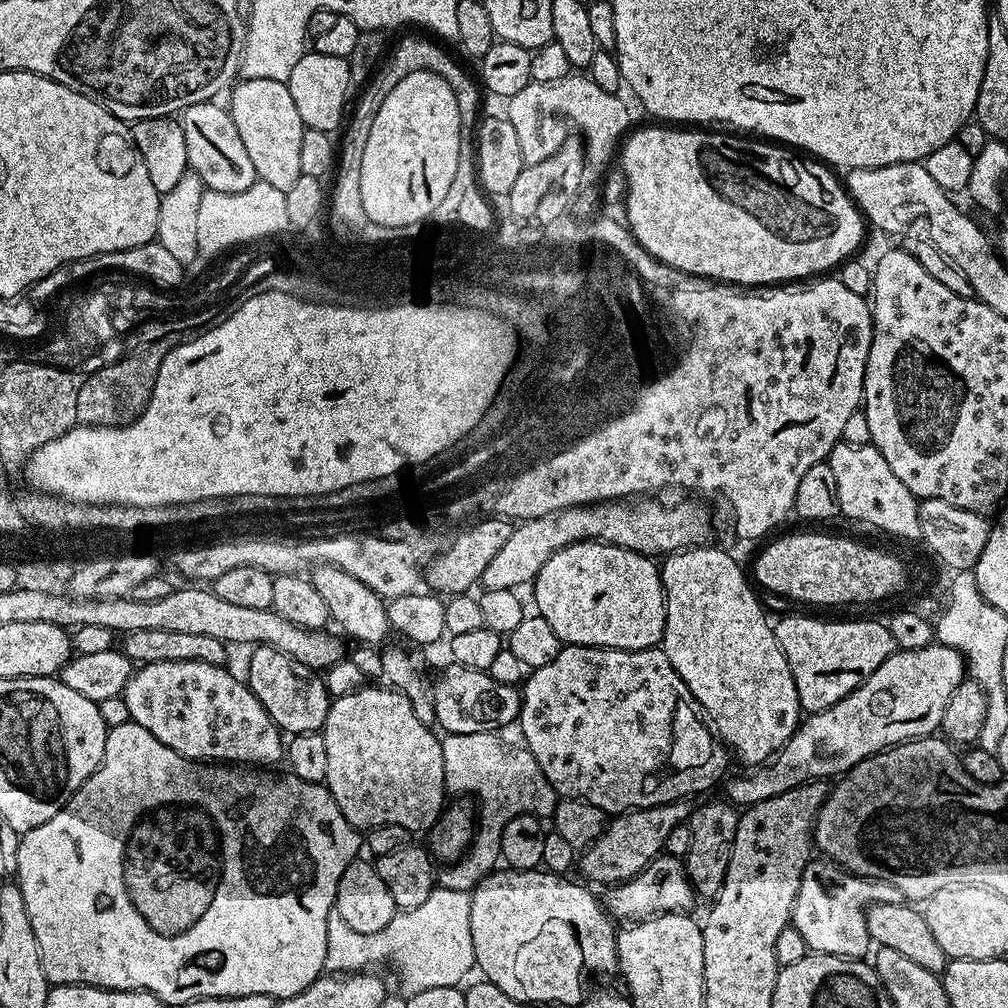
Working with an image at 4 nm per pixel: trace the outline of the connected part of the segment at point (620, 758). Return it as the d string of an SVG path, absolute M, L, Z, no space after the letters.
M569 644L561 647L554 662L531 669L520 693L518 727L528 743L526 751L536 759L557 797L584 801L604 814L623 814L659 805L652 796L652 784L656 784L652 776L656 776L656 764L668 752L668 740L672 740L668 720L672 716L705 715L686 682L670 666L663 647L622 650Z

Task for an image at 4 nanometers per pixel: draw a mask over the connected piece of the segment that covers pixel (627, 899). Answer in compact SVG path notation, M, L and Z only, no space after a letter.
M661 854L640 871L633 880L624 880L607 889L608 897L602 903L609 913L620 922L639 922L664 912L687 913L688 907L698 896L692 887L685 865L675 856Z

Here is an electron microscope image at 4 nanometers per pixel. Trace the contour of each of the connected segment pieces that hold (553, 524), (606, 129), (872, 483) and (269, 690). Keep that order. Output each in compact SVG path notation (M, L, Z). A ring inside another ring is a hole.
M632 498L586 504L583 508L563 508L561 512L517 523L502 550L498 550L498 554L494 554L493 560L486 565L486 570L482 570L479 583L490 590L516 590L521 587L519 584L531 585L554 553L580 540L616 544L619 548L628 548L653 558L709 543L712 524L708 521L707 510L698 501L659 504L656 500L659 499Z
M570 74L558 82L542 82L535 85L534 91L536 91L536 137L532 140L532 148L530 144L524 150L525 161L529 164L542 162L562 146L563 140L570 133L570 127L564 121L564 116L580 116L578 128L584 139L587 159L592 162L606 159L611 152L613 155L614 149L629 131L628 108L619 100L620 96L615 92L602 90L602 87L596 85L587 75Z
M835 444L827 461L830 470L834 470L834 483L838 485L840 516L849 516L852 520L865 520L892 536L901 536L904 540L921 539L920 505L906 486L894 475L894 470L886 463L886 458L871 444Z
M256 646L251 649L252 657L248 660L248 689L262 702L266 714L281 733L297 736L307 732L320 732L326 722L330 697L323 679L313 669L302 666L290 654L274 650L267 646Z

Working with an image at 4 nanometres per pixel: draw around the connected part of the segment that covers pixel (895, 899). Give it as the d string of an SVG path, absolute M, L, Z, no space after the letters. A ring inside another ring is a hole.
M813 858L802 874L790 924L798 930L798 934L802 934L802 938L806 938L809 953L825 952L858 960L867 957L873 947L870 930L866 926L869 908L873 904L902 903L905 903L905 898L898 886L858 876L827 858Z

